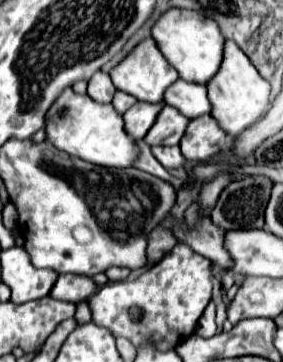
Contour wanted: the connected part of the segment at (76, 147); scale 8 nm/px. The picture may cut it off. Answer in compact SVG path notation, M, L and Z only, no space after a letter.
M67 87L47 111L45 133L47 141L57 149L103 167L131 167L139 153L133 139L123 129L123 117L113 105L97 103L89 95L75 93L71 87Z

